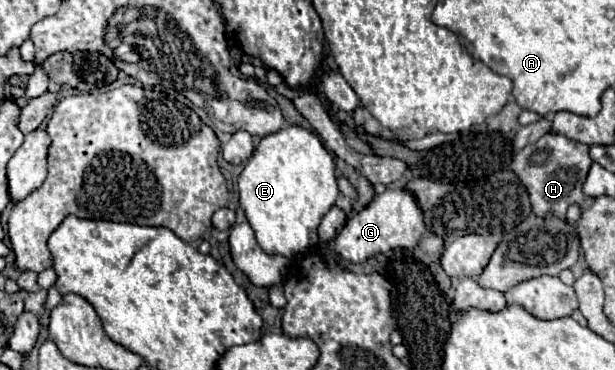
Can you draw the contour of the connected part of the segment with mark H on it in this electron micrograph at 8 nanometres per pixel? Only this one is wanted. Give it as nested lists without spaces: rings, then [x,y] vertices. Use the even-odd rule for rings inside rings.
[[[546,133],[536,143],[528,145],[526,149],[518,151],[512,161],[512,171],[520,177],[520,181],[526,185],[530,193],[530,203],[536,215],[556,215],[564,217],[568,205],[584,203],[582,185],[586,181],[586,175],[590,171],[592,159],[588,155],[588,145],[570,141],[558,133]]]

